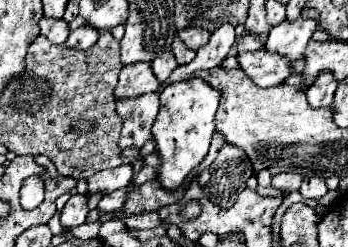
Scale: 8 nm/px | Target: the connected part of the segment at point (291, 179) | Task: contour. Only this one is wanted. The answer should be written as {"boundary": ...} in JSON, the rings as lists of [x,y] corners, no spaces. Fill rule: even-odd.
{"boundary":[[[277,173],[271,181],[275,189],[287,189],[287,191],[297,191],[303,181],[303,175],[299,173]]]}

